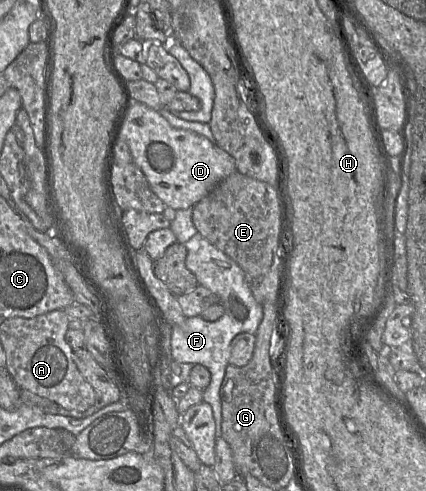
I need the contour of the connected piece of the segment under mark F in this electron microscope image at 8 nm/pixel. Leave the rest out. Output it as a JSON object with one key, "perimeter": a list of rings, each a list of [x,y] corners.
{"perimeter":[[[199,232],[184,243],[187,249],[186,267],[195,275],[198,284],[208,288],[219,297],[224,314],[216,321],[206,321],[201,316],[187,317],[177,325],[172,325],[171,351],[177,362],[201,364],[211,374],[210,384],[203,390],[203,401],[212,407],[215,420],[216,439],[221,436],[222,407],[220,388],[229,364],[231,341],[239,333],[256,334],[263,318],[263,308],[258,303],[239,265],[224,252],[204,238]]]}

